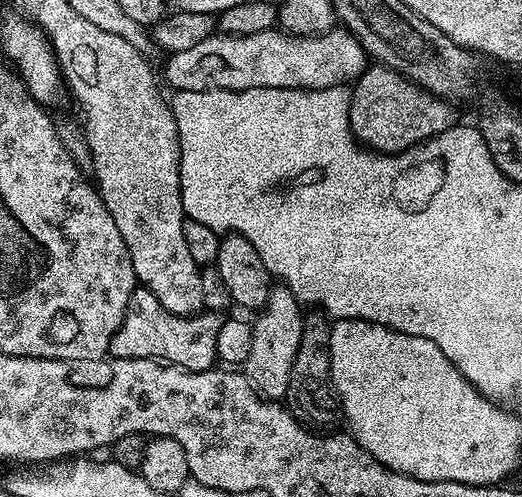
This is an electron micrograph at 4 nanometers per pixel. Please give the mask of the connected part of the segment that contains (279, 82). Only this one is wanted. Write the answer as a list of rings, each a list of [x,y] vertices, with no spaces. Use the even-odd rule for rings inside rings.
[[[280,28],[250,34],[214,32],[195,44],[195,48],[175,52],[164,60],[163,82],[173,92],[247,88],[322,90],[352,84],[367,69],[367,55],[361,41],[344,28],[326,30],[316,36],[286,34]]]

